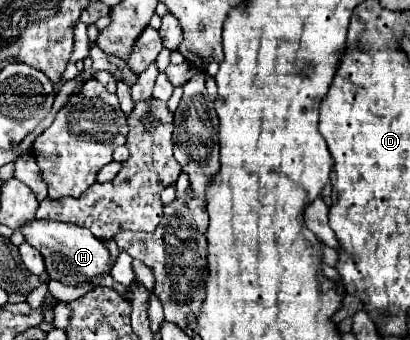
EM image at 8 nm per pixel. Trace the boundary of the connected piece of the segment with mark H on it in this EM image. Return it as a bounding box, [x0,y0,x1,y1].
[20,221,112,285]

